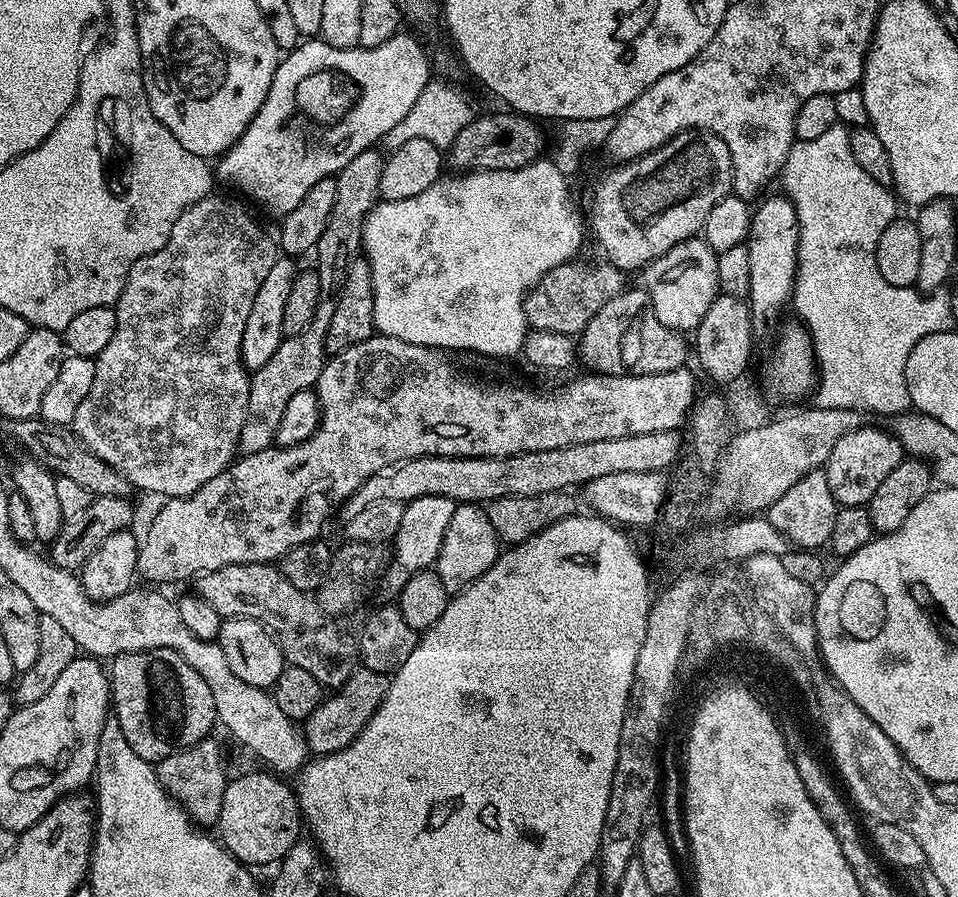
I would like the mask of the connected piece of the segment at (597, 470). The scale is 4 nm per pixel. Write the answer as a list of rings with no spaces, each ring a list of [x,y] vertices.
[[[658,430],[654,434],[636,434],[626,438],[603,440],[590,444],[572,444],[569,448],[544,450],[542,452],[524,452],[521,456],[500,456],[498,458],[458,458],[457,456],[423,456],[413,460],[405,460],[391,470],[374,474],[350,494],[350,498],[339,505],[338,516],[341,521],[348,521],[366,510],[366,506],[374,506],[374,502],[398,502],[406,505],[416,498],[441,496],[450,498],[461,504],[479,504],[491,502],[503,496],[537,496],[551,492],[572,490],[575,484],[586,486],[594,478],[603,478],[606,474],[642,474],[643,472],[667,473],[667,468],[677,463],[682,456],[682,436],[677,430]]]

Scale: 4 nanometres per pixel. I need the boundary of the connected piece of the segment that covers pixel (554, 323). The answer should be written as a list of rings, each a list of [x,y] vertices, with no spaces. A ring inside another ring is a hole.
[[[569,262],[556,266],[539,279],[531,291],[525,293],[523,310],[529,327],[536,331],[550,330],[576,336],[583,332],[586,325],[593,320],[594,314],[612,297],[620,295],[625,289],[625,273],[607,262],[596,266],[586,266],[581,262]]]

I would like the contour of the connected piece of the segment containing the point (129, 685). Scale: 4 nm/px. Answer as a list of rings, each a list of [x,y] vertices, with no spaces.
[[[155,648],[149,652],[131,652],[130,654],[122,654],[115,657],[111,661],[110,667],[110,708],[114,713],[115,723],[119,724],[122,734],[126,734],[126,742],[134,750],[134,754],[138,754],[143,760],[149,762],[159,762],[162,758],[166,758],[171,752],[176,752],[180,748],[188,748],[192,744],[197,744],[199,740],[205,739],[209,735],[208,732],[212,728],[212,724],[217,723],[216,707],[214,706],[214,694],[210,694],[210,686],[206,686],[206,682],[202,682],[202,678],[198,674],[198,670],[194,670],[183,660],[180,655],[169,648]]]

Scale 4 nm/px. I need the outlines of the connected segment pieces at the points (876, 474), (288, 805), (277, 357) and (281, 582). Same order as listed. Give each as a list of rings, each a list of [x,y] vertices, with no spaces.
[[[865,426],[846,434],[846,438],[838,441],[838,446],[830,454],[823,472],[828,479],[830,494],[836,499],[837,505],[845,508],[859,508],[867,505],[870,498],[874,498],[874,490],[886,479],[886,474],[894,470],[906,453],[900,443],[896,441],[891,431]]]
[[[248,772],[233,780],[231,777],[222,794],[218,836],[224,847],[245,866],[275,865],[302,836],[302,813],[295,791],[289,785],[287,788],[279,775],[264,772]]]
[[[375,147],[362,150],[358,158],[350,158],[341,172],[335,173],[336,193],[334,194],[334,210],[330,210],[330,222],[326,222],[326,230],[322,230],[322,238],[318,238],[314,249],[316,264],[314,270],[318,274],[321,299],[318,310],[310,322],[310,326],[302,334],[289,336],[281,340],[278,350],[257,372],[251,373],[248,385],[248,419],[242,426],[239,451],[244,456],[258,454],[262,450],[273,447],[278,430],[278,422],[282,422],[282,414],[290,398],[298,394],[298,390],[306,390],[315,385],[322,374],[326,363],[326,334],[330,330],[330,318],[334,315],[335,299],[340,292],[342,282],[346,278],[346,270],[350,262],[361,251],[364,239],[364,220],[370,210],[381,199],[380,183],[385,157],[376,153]]]
[[[275,563],[235,564],[222,570],[206,572],[195,581],[195,595],[201,596],[222,618],[241,616],[258,620],[276,645],[285,661],[293,668],[314,674],[316,681],[328,690],[343,688],[358,667],[358,644],[340,629],[341,621],[322,612],[315,595],[298,590],[282,574]]]

